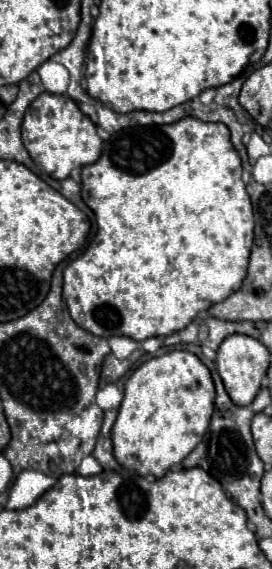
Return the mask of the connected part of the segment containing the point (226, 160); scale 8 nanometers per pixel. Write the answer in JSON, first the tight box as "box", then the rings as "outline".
{"box":[62,117,254,341],"outline":[[[184,117],[170,125],[128,127],[114,133],[108,141],[104,141],[102,155],[98,157],[98,161],[82,167],[82,199],[94,211],[98,231],[92,243],[88,245],[88,249],[82,255],[78,255],[74,261],[70,261],[70,265],[64,269],[62,297],[76,325],[90,331],[92,335],[98,337],[124,335],[134,341],[144,341],[148,337],[164,337],[184,329],[200,311],[206,311],[210,305],[224,301],[226,297],[230,297],[234,291],[240,289],[246,277],[250,247],[254,241],[254,215],[252,215],[250,197],[246,193],[246,185],[242,181],[240,157],[230,143],[230,133],[224,123],[202,123],[194,117]]]}

